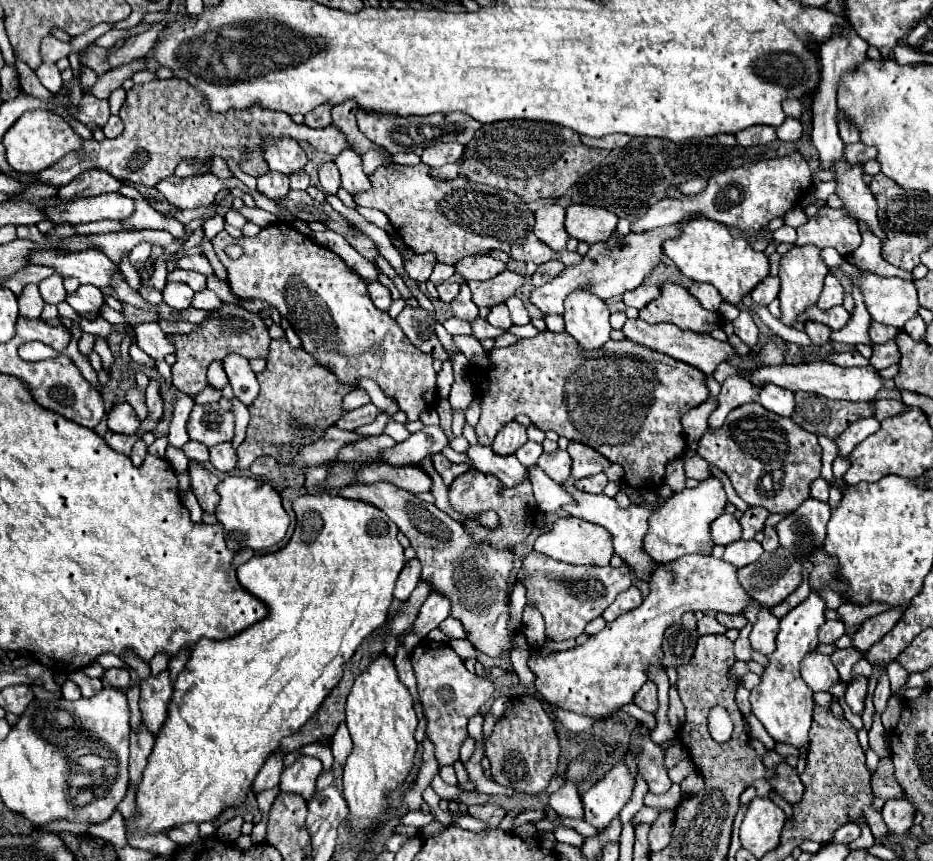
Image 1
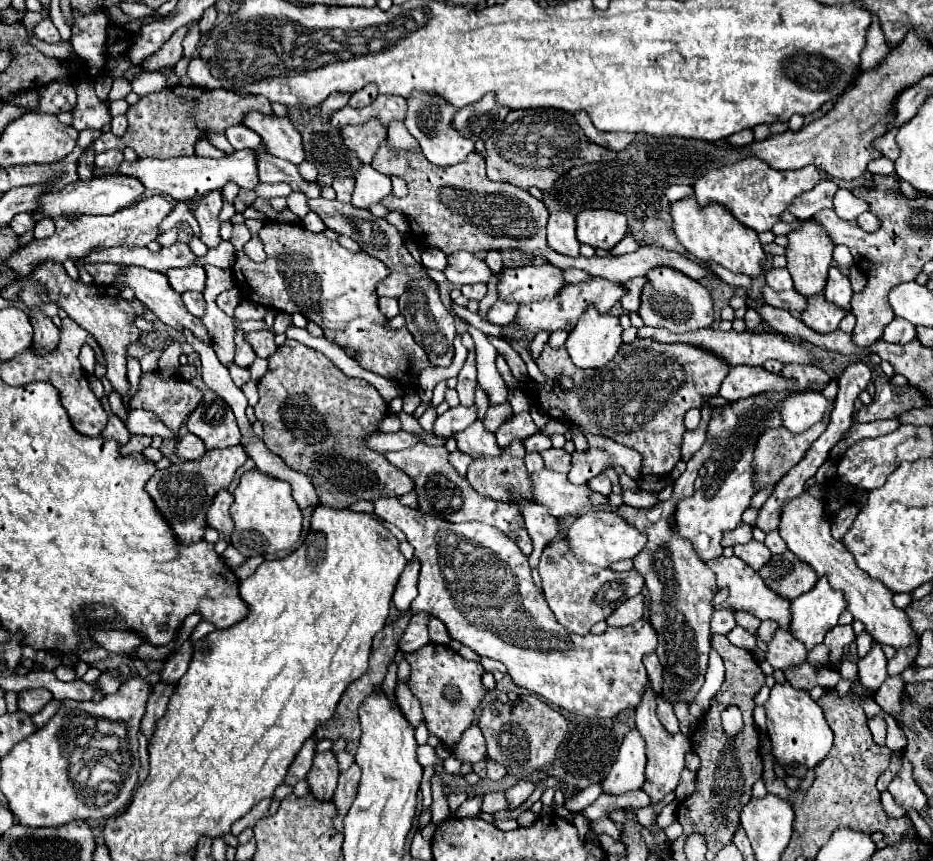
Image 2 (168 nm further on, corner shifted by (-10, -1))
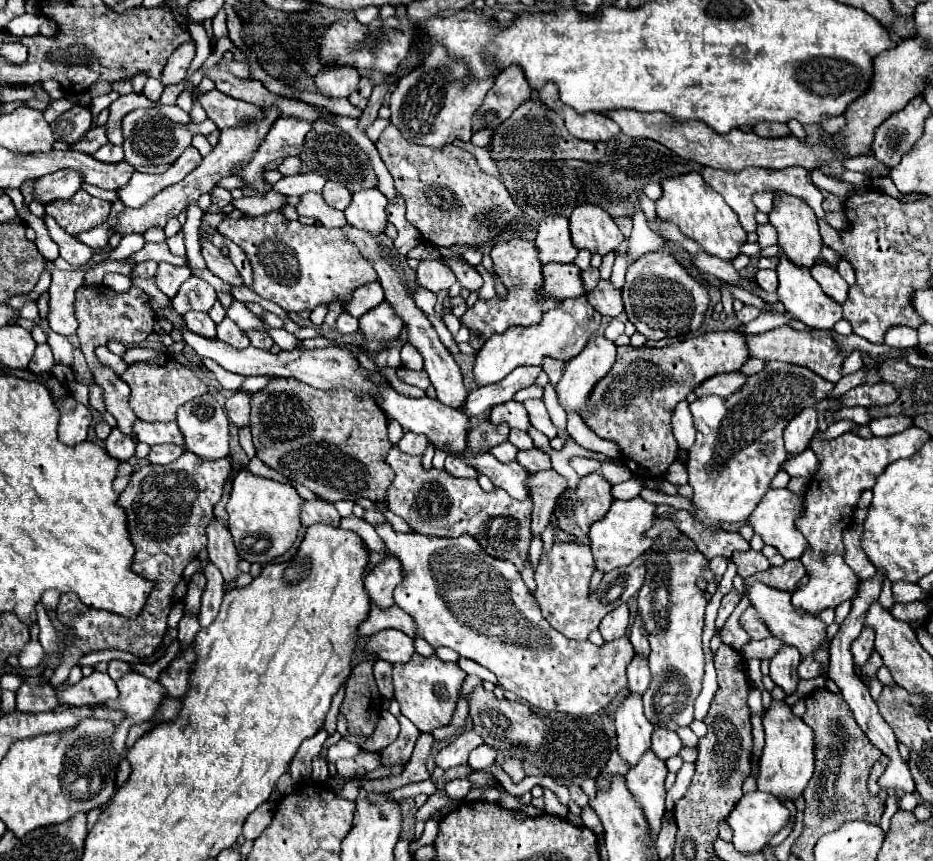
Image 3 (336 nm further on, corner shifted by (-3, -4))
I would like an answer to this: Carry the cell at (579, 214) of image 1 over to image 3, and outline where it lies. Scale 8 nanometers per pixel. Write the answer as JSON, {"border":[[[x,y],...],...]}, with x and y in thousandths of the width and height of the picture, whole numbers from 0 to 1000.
{"border":[[[620,237],[620,242],[615,242],[611,251],[611,272],[617,288],[628,288],[643,297],[660,293],[669,279],[656,251],[637,237]]]}

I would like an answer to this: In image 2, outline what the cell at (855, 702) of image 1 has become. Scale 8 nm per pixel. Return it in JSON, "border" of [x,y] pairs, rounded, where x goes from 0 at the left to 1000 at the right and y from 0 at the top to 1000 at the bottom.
{"border":[[[936,749],[934,756],[921,765],[921,791],[927,805],[938,805],[944,793],[951,789],[951,765],[944,756],[944,749]]]}

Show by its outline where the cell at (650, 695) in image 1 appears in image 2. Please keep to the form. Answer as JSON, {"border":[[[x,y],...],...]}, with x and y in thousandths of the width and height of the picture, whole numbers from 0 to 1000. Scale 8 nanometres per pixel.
{"border":[[[704,810],[704,833],[708,837],[708,842],[717,849],[717,851],[726,851],[728,849],[728,837],[721,828],[721,819],[717,819],[717,814],[713,814],[711,810]]]}

